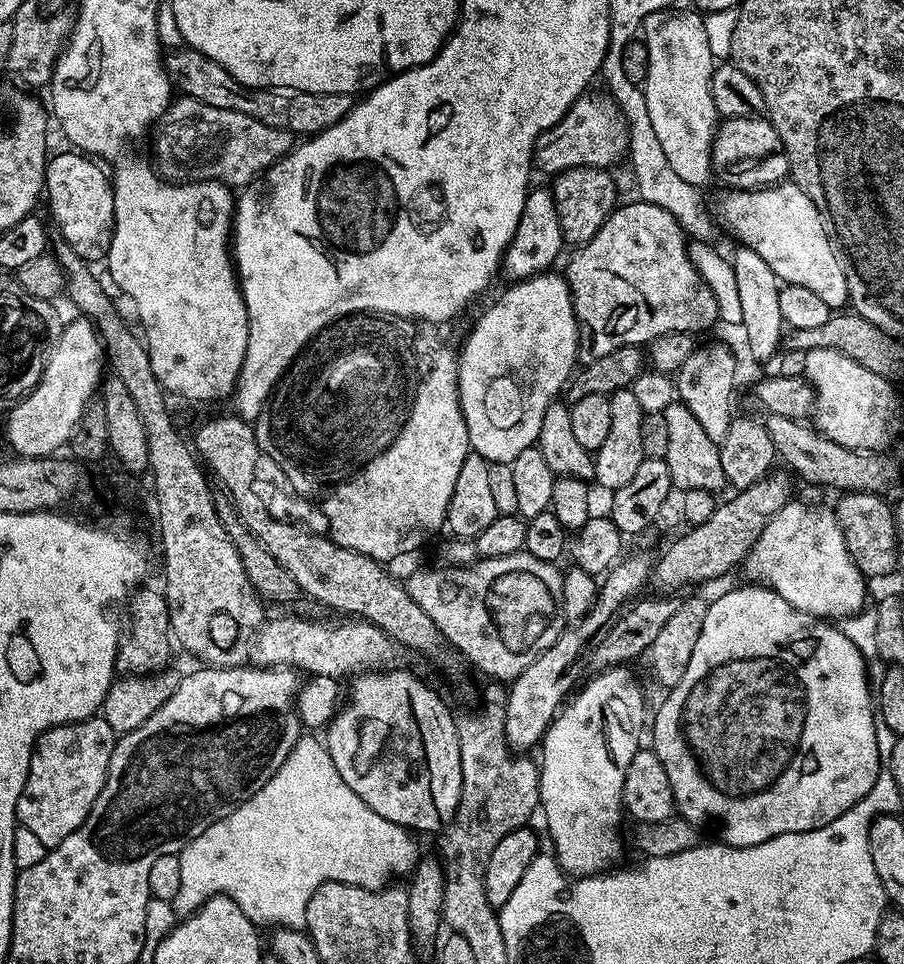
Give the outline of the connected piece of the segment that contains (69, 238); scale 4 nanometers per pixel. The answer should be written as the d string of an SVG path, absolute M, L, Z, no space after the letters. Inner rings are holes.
M67 150L51 157L44 171L44 192L46 204L52 211L51 223L61 232L63 243L71 246L89 262L103 261L112 251L112 225L116 223L114 214L114 190L109 173L99 168L93 157L79 151Z

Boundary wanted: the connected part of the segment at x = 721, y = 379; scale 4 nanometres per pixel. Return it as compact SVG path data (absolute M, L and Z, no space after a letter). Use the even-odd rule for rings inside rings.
M724 344L699 345L675 373L677 399L694 414L710 440L723 443L726 430L734 419L732 412L732 394L736 384L736 358Z

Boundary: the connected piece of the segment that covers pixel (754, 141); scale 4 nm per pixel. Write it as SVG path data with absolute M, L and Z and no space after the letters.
M753 114L746 118L724 118L719 121L712 144L712 171L715 179L728 184L729 189L766 188L770 184L781 183L789 175L788 155L784 153L782 138L778 138L778 130L767 118Z

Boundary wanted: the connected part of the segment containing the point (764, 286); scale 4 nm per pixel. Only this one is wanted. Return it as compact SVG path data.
M744 245L736 247L731 253L734 278L737 280L738 298L742 307L742 331L747 338L748 350L751 356L764 362L777 355L784 337L784 315L778 303L780 297L780 281L766 262L754 250Z

